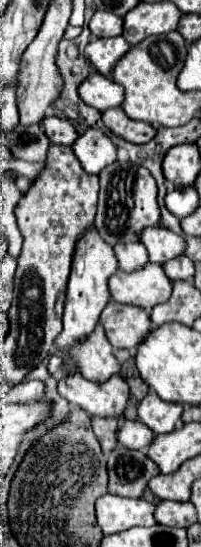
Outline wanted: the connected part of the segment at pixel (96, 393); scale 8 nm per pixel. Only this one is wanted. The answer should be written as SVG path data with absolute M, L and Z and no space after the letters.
M82 374L58 380L58 392L70 404L84 408L90 416L122 418L128 402L128 384L120 376L112 376L106 384L94 384Z

